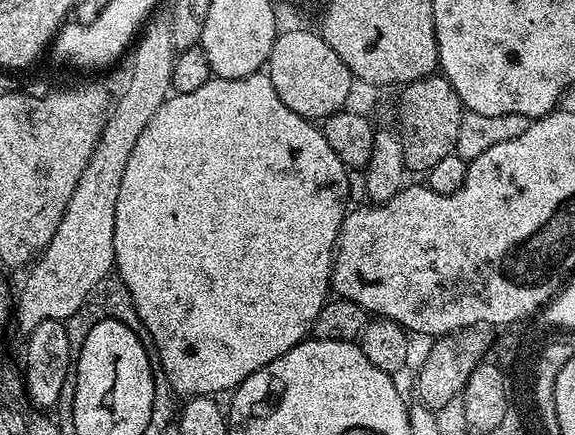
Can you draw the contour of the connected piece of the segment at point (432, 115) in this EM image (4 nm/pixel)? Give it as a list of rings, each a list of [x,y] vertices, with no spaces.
[[[438,72],[415,82],[405,83],[400,93],[402,103],[398,106],[396,133],[398,139],[402,141],[402,155],[406,158],[407,171],[414,173],[415,170],[422,176],[439,160],[444,160],[444,156],[455,153],[454,145],[464,107],[460,96],[456,96],[452,84]]]

